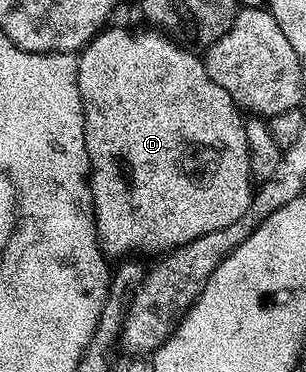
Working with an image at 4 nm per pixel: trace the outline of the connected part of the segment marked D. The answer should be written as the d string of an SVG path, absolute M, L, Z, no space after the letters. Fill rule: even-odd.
M105 28L97 33L88 46L80 51L77 59L77 87L83 104L85 136L91 140L94 151L101 150L101 170L94 169L89 175L97 239L101 241L102 252L110 259L121 260L126 256L139 256L135 254L161 256L199 236L207 236L207 232L219 232L219 228L235 224L235 220L239 220L239 216L247 212L255 193L255 183L249 176L249 153L243 114L231 100L231 96L227 96L227 92L223 92L223 88L219 88L219 84L215 84L211 76L207 76L204 61L198 55L196 58L192 49L174 42L172 38L160 32L132 34L129 30L109 29Z

